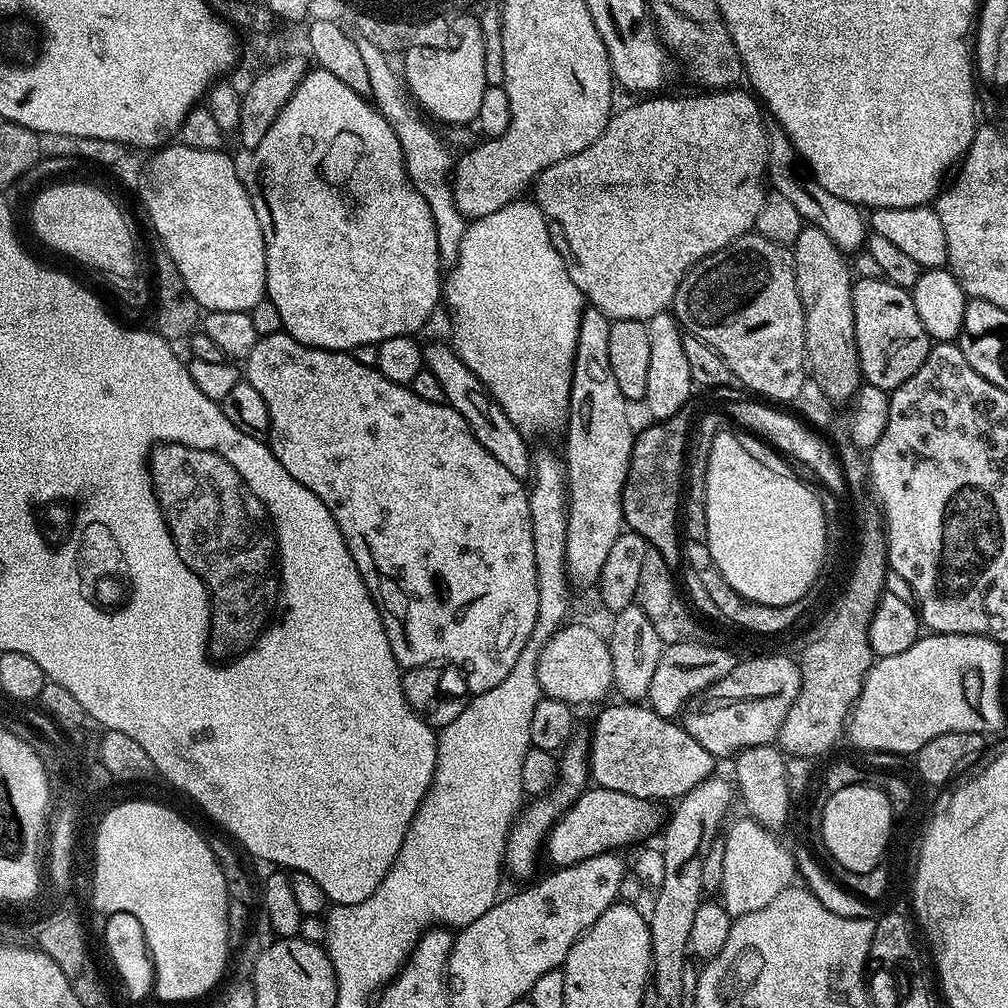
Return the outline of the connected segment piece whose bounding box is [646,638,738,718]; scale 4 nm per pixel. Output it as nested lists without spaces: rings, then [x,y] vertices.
[[[697,638],[678,642],[667,645],[661,651],[658,666],[654,669],[654,679],[650,681],[650,690],[646,697],[647,703],[658,715],[679,717],[689,701],[707,692],[722,678],[726,678],[726,674],[730,674],[730,670],[738,662],[737,657],[732,657],[726,649],[719,648],[716,644],[703,644],[702,641],[703,639]]]

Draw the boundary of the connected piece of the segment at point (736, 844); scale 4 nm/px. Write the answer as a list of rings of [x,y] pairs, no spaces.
[[[743,818],[732,829],[726,832],[725,839],[725,866],[722,878],[722,903],[735,918],[745,916],[754,910],[762,910],[783,888],[789,887],[793,883],[793,878],[797,875],[796,863],[793,860],[793,853],[787,848],[784,849],[775,840],[773,833],[765,828],[759,820],[755,818]]]

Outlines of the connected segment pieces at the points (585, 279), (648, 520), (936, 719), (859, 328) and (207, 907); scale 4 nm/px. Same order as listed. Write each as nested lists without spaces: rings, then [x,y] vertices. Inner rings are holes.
[[[733,86],[733,87],[731,87],[731,88],[729,88],[729,89],[727,89],[727,90],[716,90],[716,91],[713,91],[713,92],[712,92],[712,93],[711,93],[711,94],[700,94],[700,95],[704,95],[704,96],[664,96],[664,95],[665,95],[665,94],[656,94],[656,95],[653,95],[653,96],[652,96],[652,97],[651,97],[651,98],[640,98],[640,99],[637,99],[637,100],[640,100],[640,101],[638,101],[638,102],[637,102],[637,104],[632,104],[632,105],[630,105],[630,106],[629,106],[629,108],[624,108],[624,109],[622,109],[622,110],[621,110],[621,112],[620,112],[620,109],[619,109],[619,111],[617,111],[617,112],[616,112],[616,113],[615,113],[615,115],[613,115],[613,117],[612,117],[612,119],[611,119],[611,120],[609,120],[609,122],[608,122],[608,124],[607,124],[607,125],[606,125],[606,127],[604,127],[604,129],[603,129],[603,130],[602,130],[602,134],[601,134],[601,135],[600,135],[600,137],[599,137],[599,138],[597,138],[597,140],[595,140],[595,141],[594,141],[594,142],[590,142],[590,146],[586,146],[586,150],[578,150],[578,154],[570,154],[570,158],[562,158],[562,162],[554,162],[554,166],[550,166],[550,167],[549,167],[549,168],[547,168],[547,169],[546,169],[546,170],[542,170],[542,174],[541,174],[541,175],[540,175],[540,176],[537,176],[537,177],[536,177],[536,179],[535,179],[535,181],[534,181],[534,193],[535,193],[535,192],[536,192],[536,196],[535,196],[535,195],[534,195],[534,203],[536,203],[536,205],[537,205],[537,206],[538,206],[538,207],[539,207],[539,208],[540,208],[540,211],[541,211],[541,212],[543,212],[543,213],[544,213],[544,215],[545,215],[545,216],[547,216],[547,217],[548,217],[548,219],[549,219],[549,221],[551,221],[551,223],[552,223],[552,224],[553,224],[553,225],[555,225],[555,227],[556,227],[556,224],[557,224],[557,226],[558,226],[558,227],[560,227],[560,228],[561,228],[561,230],[562,230],[562,231],[564,231],[564,236],[565,236],[565,238],[566,238],[566,239],[568,239],[568,248],[569,248],[569,250],[570,250],[570,251],[572,251],[572,256],[573,256],[573,257],[572,257],[572,256],[571,256],[571,259],[572,259],[572,260],[573,260],[573,261],[574,261],[574,264],[575,264],[575,260],[574,260],[574,259],[576,259],[576,264],[577,264],[577,266],[578,266],[578,267],[580,267],[580,276],[579,276],[579,272],[578,272],[578,280],[579,280],[579,283],[580,283],[580,284],[581,284],[581,285],[583,285],[583,288],[582,288],[582,291],[583,291],[583,294],[584,294],[584,298],[585,298],[585,301],[587,301],[587,303],[588,303],[588,304],[589,304],[589,305],[591,305],[591,307],[593,307],[593,308],[596,308],[596,309],[598,309],[598,310],[599,310],[599,311],[600,311],[600,312],[601,312],[601,313],[602,313],[602,314],[606,314],[606,315],[607,315],[607,316],[608,316],[608,319],[609,319],[609,320],[611,320],[611,321],[615,321],[615,320],[620,320],[620,319],[636,319],[636,320],[641,320],[641,321],[645,321],[645,322],[646,322],[646,321],[647,321],[647,320],[648,320],[648,319],[650,319],[650,318],[651,318],[651,317],[652,317],[652,316],[653,316],[653,315],[654,315],[654,314],[658,314],[658,313],[659,313],[659,312],[662,312],[662,311],[665,311],[665,309],[667,309],[667,308],[668,308],[668,307],[669,307],[669,305],[671,305],[671,303],[672,303],[672,300],[673,300],[673,298],[675,298],[675,297],[676,297],[676,291],[677,291],[677,290],[678,290],[678,286],[679,286],[679,285],[680,285],[680,283],[681,283],[681,282],[682,282],[682,278],[683,278],[683,277],[684,277],[684,275],[686,275],[686,273],[687,273],[687,272],[688,272],[688,271],[689,271],[689,270],[691,270],[691,268],[693,268],[693,266],[694,266],[694,265],[696,265],[696,264],[697,264],[697,263],[698,263],[698,262],[699,262],[699,260],[701,260],[701,259],[702,259],[702,258],[706,258],[706,257],[707,257],[707,256],[709,256],[709,255],[710,255],[710,254],[714,254],[714,253],[715,253],[715,252],[717,252],[717,251],[718,251],[718,250],[722,250],[722,249],[723,249],[723,248],[725,248],[725,247],[726,247],[726,246],[730,246],[730,242],[734,242],[734,241],[735,241],[735,240],[736,240],[736,239],[738,239],[738,237],[739,237],[739,236],[747,236],[747,235],[749,235],[749,233],[751,233],[751,232],[752,232],[752,231],[753,231],[753,229],[755,229],[755,227],[756,227],[756,219],[757,219],[757,218],[758,218],[758,210],[762,210],[762,202],[763,202],[763,201],[764,201],[764,197],[765,197],[765,195],[766,195],[766,173],[767,173],[767,171],[768,171],[768,135],[767,135],[767,134],[766,134],[766,130],[765,130],[765,129],[764,129],[764,122],[765,122],[765,119],[766,119],[766,116],[765,116],[765,113],[764,113],[764,112],[763,112],[763,111],[762,111],[762,104],[761,104],[761,101],[760,101],[760,100],[759,100],[759,99],[757,99],[757,97],[756,97],[756,96],[755,96],[755,95],[753,95],[753,93],[752,93],[752,92],[751,92],[751,91],[748,91],[748,90],[745,90],[745,92],[743,92],[743,90],[742,90],[742,89],[743,89],[743,87],[740,87],[740,86]]]
[[[681,410],[674,413],[670,418],[665,420],[658,420],[649,423],[649,428],[644,428],[635,433],[632,441],[632,453],[630,454],[630,466],[628,467],[628,473],[626,474],[626,482],[624,483],[624,489],[622,490],[622,514],[624,515],[624,523],[633,532],[637,532],[640,537],[646,541],[648,547],[658,550],[658,554],[662,554],[662,558],[666,558],[666,562],[670,566],[676,566],[676,563],[681,563],[682,560],[682,536],[678,531],[678,517],[682,512],[682,485],[686,480],[686,453],[689,451],[690,445],[690,433],[693,431],[694,424],[690,419],[688,421],[687,411]]]
[[[924,634],[902,654],[881,656],[864,679],[846,725],[847,739],[872,752],[915,754],[930,738],[947,732],[996,732],[1004,724],[1004,652],[989,636],[974,634]]]
[[[857,279],[852,286],[852,305],[861,377],[883,392],[891,393],[926,362],[934,341],[926,334],[926,326],[922,326],[922,318],[918,318],[912,293],[907,288],[894,286],[885,279]]]
[[[128,798],[128,808],[116,808],[108,820],[104,820],[104,828],[100,828],[100,869],[96,880],[96,900],[98,906],[104,908],[128,908],[128,913],[135,914],[138,922],[143,923],[145,942],[148,943],[148,953],[152,958],[155,972],[155,995],[164,1000],[192,1000],[195,996],[204,996],[220,980],[224,967],[228,964],[230,949],[227,944],[227,906],[230,903],[228,883],[224,877],[222,866],[214,858],[212,845],[188,820],[183,820],[172,808],[164,804],[155,804],[152,800]]]

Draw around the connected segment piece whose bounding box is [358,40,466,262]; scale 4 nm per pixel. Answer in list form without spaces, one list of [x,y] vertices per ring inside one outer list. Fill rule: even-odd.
[[[360,40],[358,50],[362,53],[362,62],[366,66],[370,78],[369,95],[377,110],[390,122],[390,130],[398,137],[404,155],[404,165],[408,171],[410,182],[426,198],[426,206],[430,206],[430,214],[434,218],[434,226],[438,234],[438,250],[441,261],[455,261],[460,249],[460,239],[464,236],[466,227],[465,217],[461,216],[452,197],[450,173],[454,168],[454,155],[444,145],[442,137],[428,129],[427,124],[416,117],[413,105],[406,95],[401,73],[391,64],[390,56],[378,50],[373,43]],[[405,96],[405,97],[404,97]],[[409,104],[409,105],[408,105]],[[412,107],[412,108],[411,108]]]

